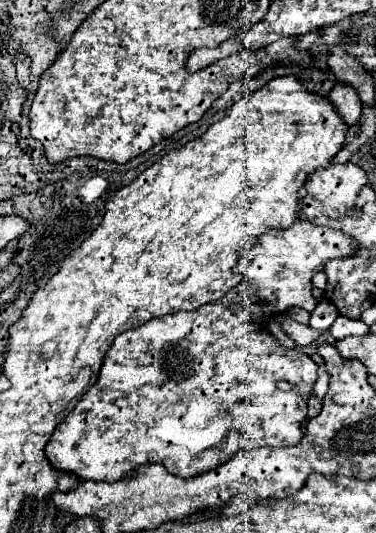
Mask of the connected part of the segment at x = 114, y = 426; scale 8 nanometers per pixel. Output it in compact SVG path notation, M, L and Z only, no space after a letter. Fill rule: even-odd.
M296 220L288 230L276 232L276 230L268 230L262 236L258 236L258 242L254 244L254 248L246 248L240 253L240 258L234 272L242 275L242 281L230 294L226 294L224 298L216 300L216 304L204 304L198 310L192 312L172 312L160 318L152 318L146 324L126 330L124 334L120 334L112 348L108 350L102 370L98 374L96 384L92 384L88 388L88 392L80 398L80 402L74 406L74 410L68 414L68 418L56 428L54 436L50 438L48 446L46 446L46 456L50 460L50 464L56 470L62 472L72 472L74 476L78 476L80 480L120 480L126 472L132 472L134 466L142 466L142 464L164 464L168 472L180 476L180 478L192 478L192 476L200 476L204 472L210 472L212 468L218 468L220 464L228 462L230 456L234 456L238 450L244 448L258 448L258 446L296 446L302 438L302 422L306 416L306 400L308 394L316 382L316 362L306 356L306 354L298 354L294 350L284 350L280 348L280 344L274 340L274 336L268 332L266 328L266 320L274 316L274 312L288 312L290 308L304 308L308 312L312 312L316 308L316 300L312 296L312 276L320 270L324 270L324 266L328 264L328 260L334 258L344 258L344 256L354 256L358 250L358 244L352 236L328 228L328 226L316 226L308 220ZM278 382L288 382L292 388L290 390L280 390ZM218 404L224 404L226 410L218 408Z

